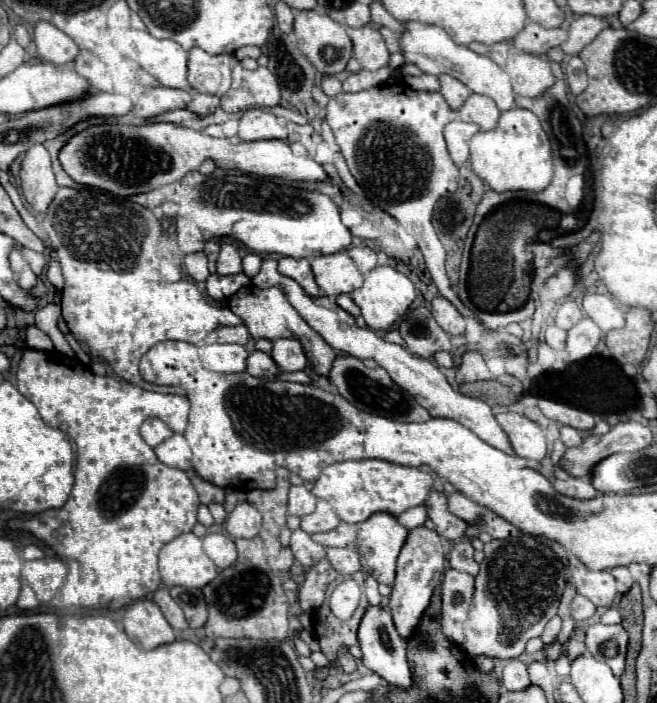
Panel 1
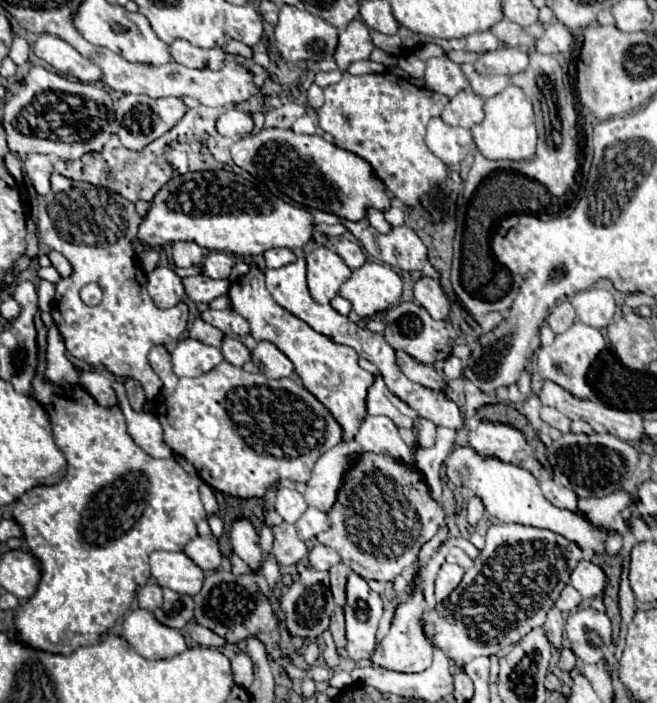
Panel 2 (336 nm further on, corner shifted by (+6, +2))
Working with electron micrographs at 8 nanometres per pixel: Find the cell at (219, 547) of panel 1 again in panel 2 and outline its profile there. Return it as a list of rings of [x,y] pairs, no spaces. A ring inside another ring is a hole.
[[[196,536],[184,546],[184,554],[202,570],[216,570],[220,566],[222,554],[218,550],[218,540],[212,536]]]

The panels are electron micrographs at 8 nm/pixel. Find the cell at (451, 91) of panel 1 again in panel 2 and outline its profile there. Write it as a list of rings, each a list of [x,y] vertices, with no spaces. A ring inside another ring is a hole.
[[[446,54],[430,58],[426,62],[426,88],[432,92],[446,94],[448,98],[456,96],[460,90],[468,90],[470,84],[458,64],[454,64]]]

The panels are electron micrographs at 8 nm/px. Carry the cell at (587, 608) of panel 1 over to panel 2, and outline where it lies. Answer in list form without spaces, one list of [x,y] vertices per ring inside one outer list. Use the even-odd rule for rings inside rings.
[[[566,586],[560,594],[560,598],[556,600],[556,608],[560,608],[562,612],[574,612],[574,610],[578,610],[580,602],[582,602],[580,592],[572,586]]]

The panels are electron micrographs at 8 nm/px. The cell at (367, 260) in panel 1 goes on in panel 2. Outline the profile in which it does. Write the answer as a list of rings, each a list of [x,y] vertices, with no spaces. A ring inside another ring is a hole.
[[[338,240],[336,242],[336,254],[346,262],[348,268],[360,268],[360,264],[366,262],[366,256],[362,252],[362,248],[356,242],[350,240]]]

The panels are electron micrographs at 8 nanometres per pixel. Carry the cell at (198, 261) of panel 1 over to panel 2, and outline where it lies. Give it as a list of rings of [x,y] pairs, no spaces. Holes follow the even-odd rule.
[[[156,266],[148,274],[148,294],[154,300],[158,308],[172,308],[176,306],[184,296],[182,278],[176,276],[176,272],[168,266]]]

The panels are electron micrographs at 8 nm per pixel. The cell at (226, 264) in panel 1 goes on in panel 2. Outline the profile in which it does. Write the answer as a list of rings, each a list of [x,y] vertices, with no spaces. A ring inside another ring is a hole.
[[[210,252],[204,258],[202,272],[208,278],[228,278],[230,272],[232,272],[232,266],[234,266],[234,260],[228,254],[224,254],[224,252]]]

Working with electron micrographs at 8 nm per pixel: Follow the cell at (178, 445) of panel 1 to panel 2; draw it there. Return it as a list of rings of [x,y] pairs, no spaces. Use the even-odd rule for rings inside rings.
[[[114,382],[114,390],[120,400],[120,410],[126,418],[128,424],[128,434],[132,440],[152,458],[170,458],[172,450],[166,446],[164,436],[162,436],[162,426],[156,420],[154,414],[148,412],[136,412],[130,408],[126,396],[124,396],[124,386],[122,382]]]

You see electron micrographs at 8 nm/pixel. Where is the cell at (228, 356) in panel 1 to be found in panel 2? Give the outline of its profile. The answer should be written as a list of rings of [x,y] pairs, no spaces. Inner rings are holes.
[[[184,338],[176,344],[176,350],[170,352],[172,370],[176,376],[202,376],[224,360],[222,352],[214,346],[206,346],[198,340]]]

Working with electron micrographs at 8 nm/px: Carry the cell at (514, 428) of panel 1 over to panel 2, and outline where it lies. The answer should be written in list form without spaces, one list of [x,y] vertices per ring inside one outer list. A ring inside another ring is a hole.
[[[478,422],[476,428],[468,432],[468,444],[480,456],[492,456],[502,462],[510,462],[518,450],[528,446],[520,430],[492,422]]]

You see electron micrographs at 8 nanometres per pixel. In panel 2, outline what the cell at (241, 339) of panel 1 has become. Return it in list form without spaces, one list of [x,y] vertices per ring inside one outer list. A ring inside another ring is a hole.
[[[196,318],[196,320],[194,320],[194,324],[190,326],[188,334],[190,334],[190,338],[194,338],[194,340],[198,340],[198,342],[204,342],[204,344],[216,346],[216,348],[220,346],[220,342],[222,342],[222,338],[224,338],[224,334],[222,334],[218,328],[210,326],[210,324],[204,322],[202,318]]]

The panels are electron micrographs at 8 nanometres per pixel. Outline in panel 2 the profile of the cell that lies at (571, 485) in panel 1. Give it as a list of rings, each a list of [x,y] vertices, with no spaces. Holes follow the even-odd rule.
[[[544,480],[540,484],[540,488],[542,488],[542,494],[546,496],[546,500],[550,504],[554,504],[556,508],[562,508],[562,510],[574,510],[576,508],[578,496],[574,492],[568,492],[564,486],[556,484],[554,480]]]

